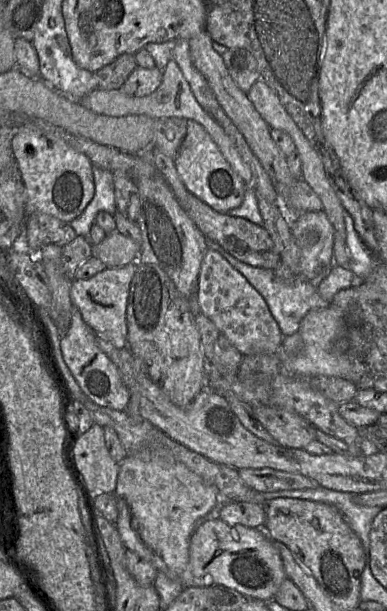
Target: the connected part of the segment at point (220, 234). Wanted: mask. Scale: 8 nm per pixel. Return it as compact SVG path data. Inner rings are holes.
M189 194L187 199L177 200L206 239L220 245L234 258L253 267L272 270L280 267L282 262L281 252L262 225L252 223L244 218L233 217L214 211L193 194Z

